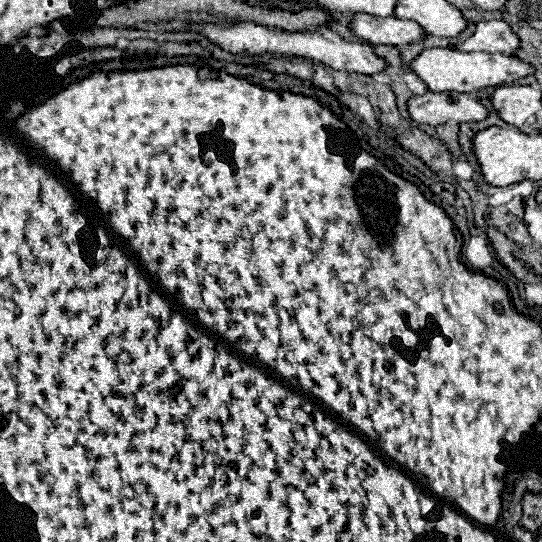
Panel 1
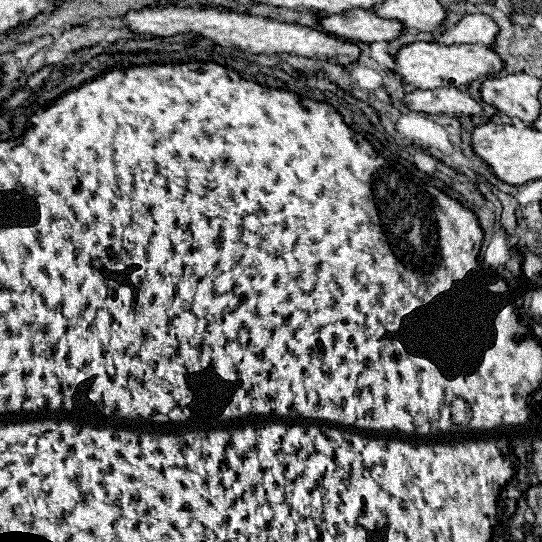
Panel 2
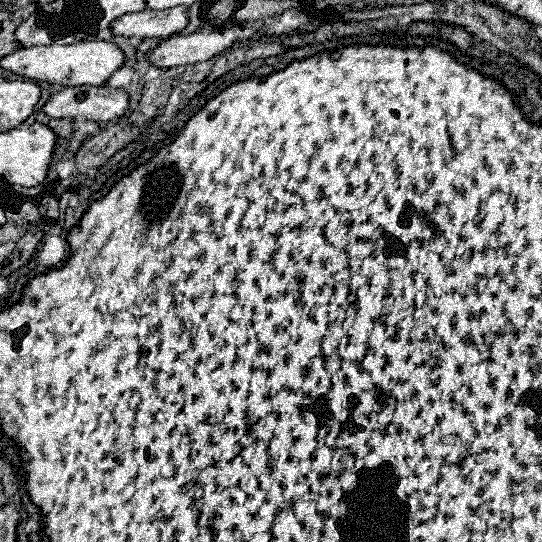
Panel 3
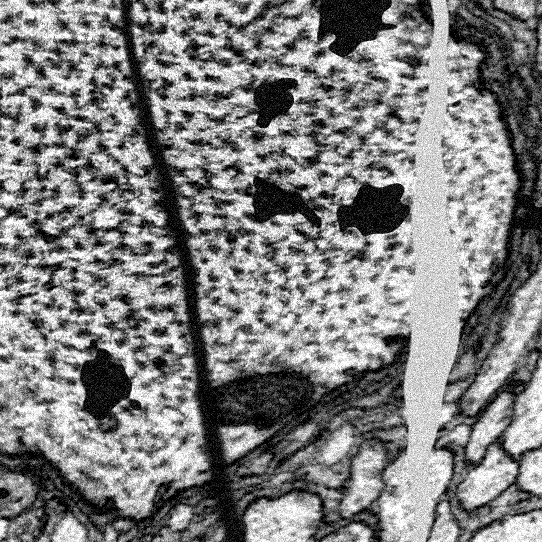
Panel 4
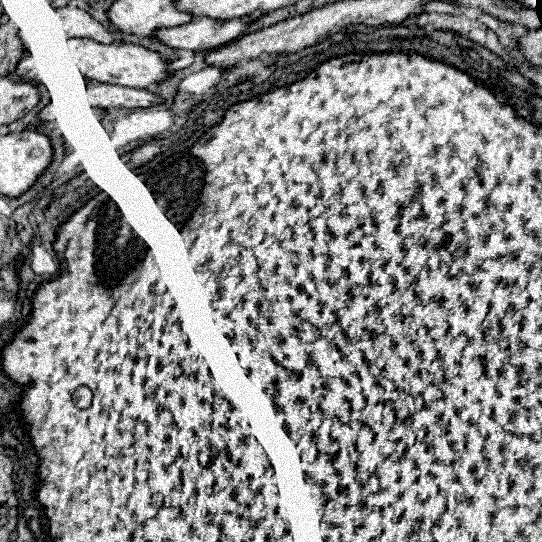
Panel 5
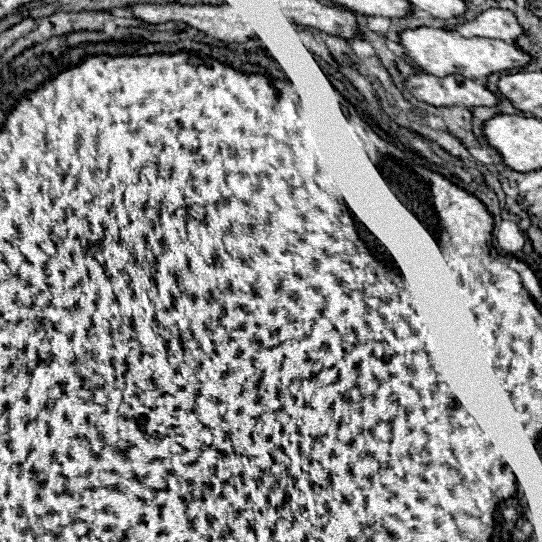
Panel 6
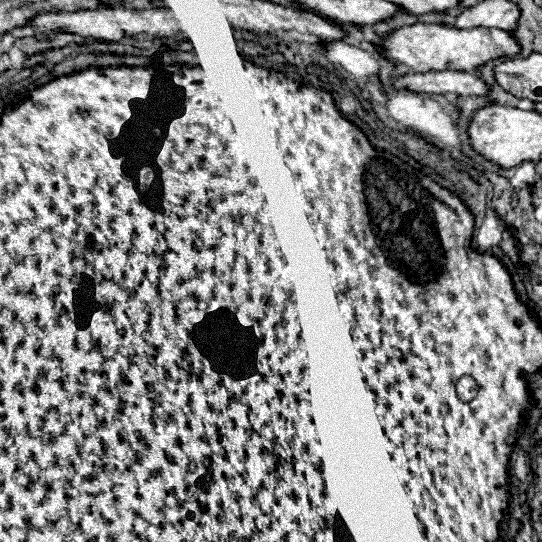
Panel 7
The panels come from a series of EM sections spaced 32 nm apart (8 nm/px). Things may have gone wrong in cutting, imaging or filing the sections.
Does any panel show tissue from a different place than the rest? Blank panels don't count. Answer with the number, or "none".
none

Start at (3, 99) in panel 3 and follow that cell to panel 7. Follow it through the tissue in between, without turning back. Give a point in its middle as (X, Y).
(531, 78)

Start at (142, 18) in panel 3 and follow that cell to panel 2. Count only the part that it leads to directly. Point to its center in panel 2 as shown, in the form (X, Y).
(363, 26)

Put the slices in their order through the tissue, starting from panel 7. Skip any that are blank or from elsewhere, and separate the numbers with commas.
7, 5, 2, 4, 6, 1, 3

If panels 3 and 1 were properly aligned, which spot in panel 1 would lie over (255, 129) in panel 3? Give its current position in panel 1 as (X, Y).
(280, 142)

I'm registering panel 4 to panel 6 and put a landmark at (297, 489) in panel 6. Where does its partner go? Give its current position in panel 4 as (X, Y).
(54, 250)

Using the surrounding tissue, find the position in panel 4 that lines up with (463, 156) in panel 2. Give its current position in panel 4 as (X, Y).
(297, 472)

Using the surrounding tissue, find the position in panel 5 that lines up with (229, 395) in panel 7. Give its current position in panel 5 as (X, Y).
(298, 373)

